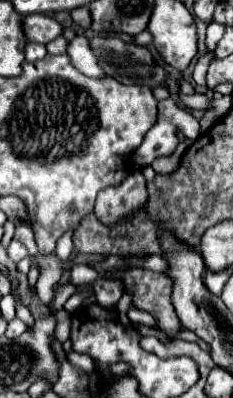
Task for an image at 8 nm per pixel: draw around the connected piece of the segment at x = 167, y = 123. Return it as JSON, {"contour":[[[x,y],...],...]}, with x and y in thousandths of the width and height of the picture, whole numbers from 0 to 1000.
{"contour":[[[747,249],[678,254],[674,274],[670,314],[627,334],[609,364],[575,379],[567,410],[584,420],[644,415],[670,394],[730,389],[747,379],[747,369],[764,364],[755,324],[773,324],[790,334],[790,344],[807,344],[807,349],[850,344],[850,324],[858,324],[850,304],[807,279],[773,274]]]}

